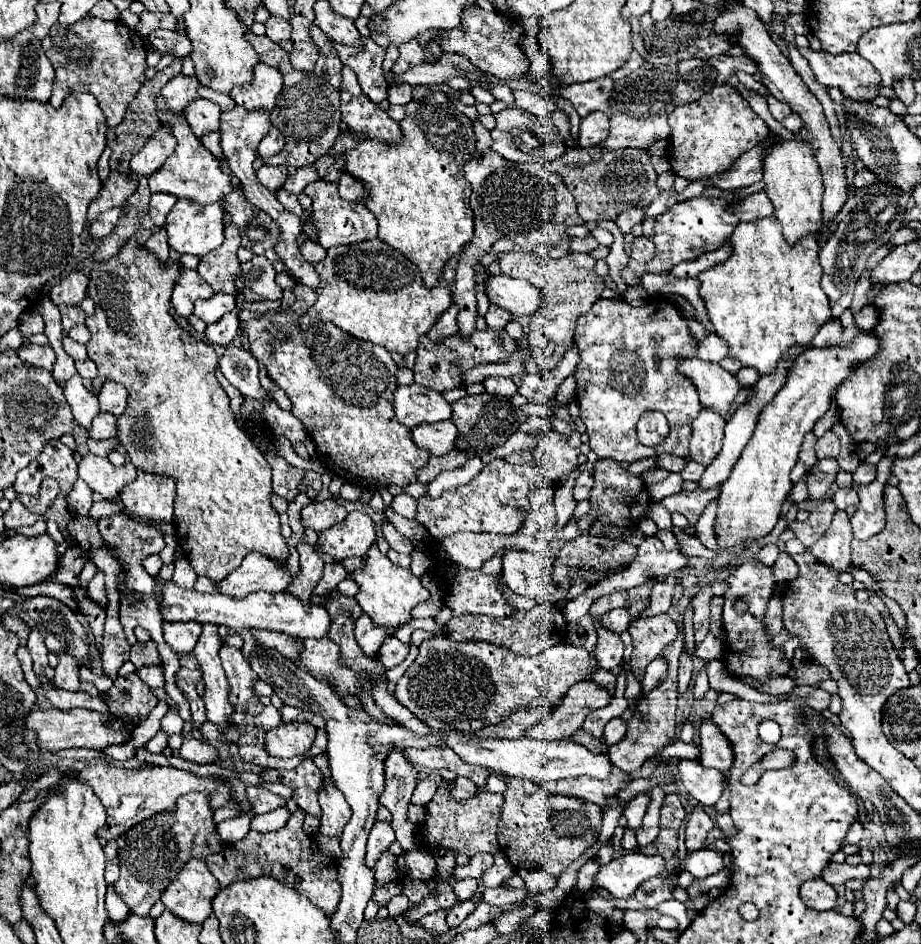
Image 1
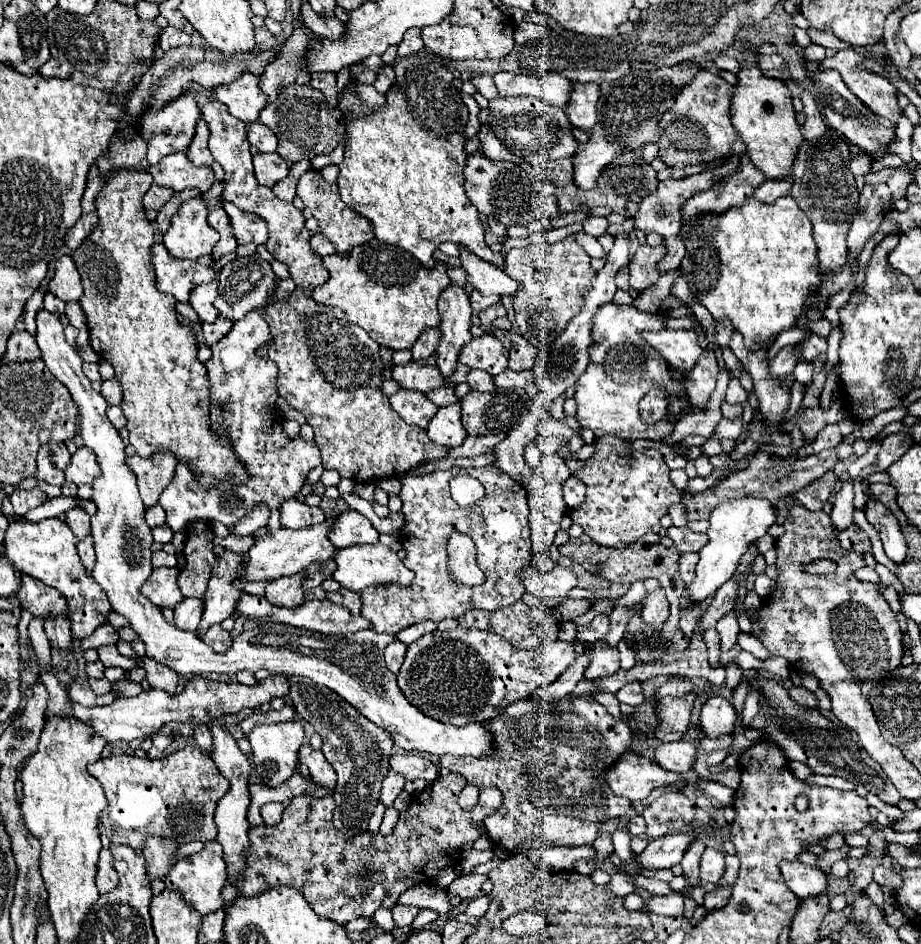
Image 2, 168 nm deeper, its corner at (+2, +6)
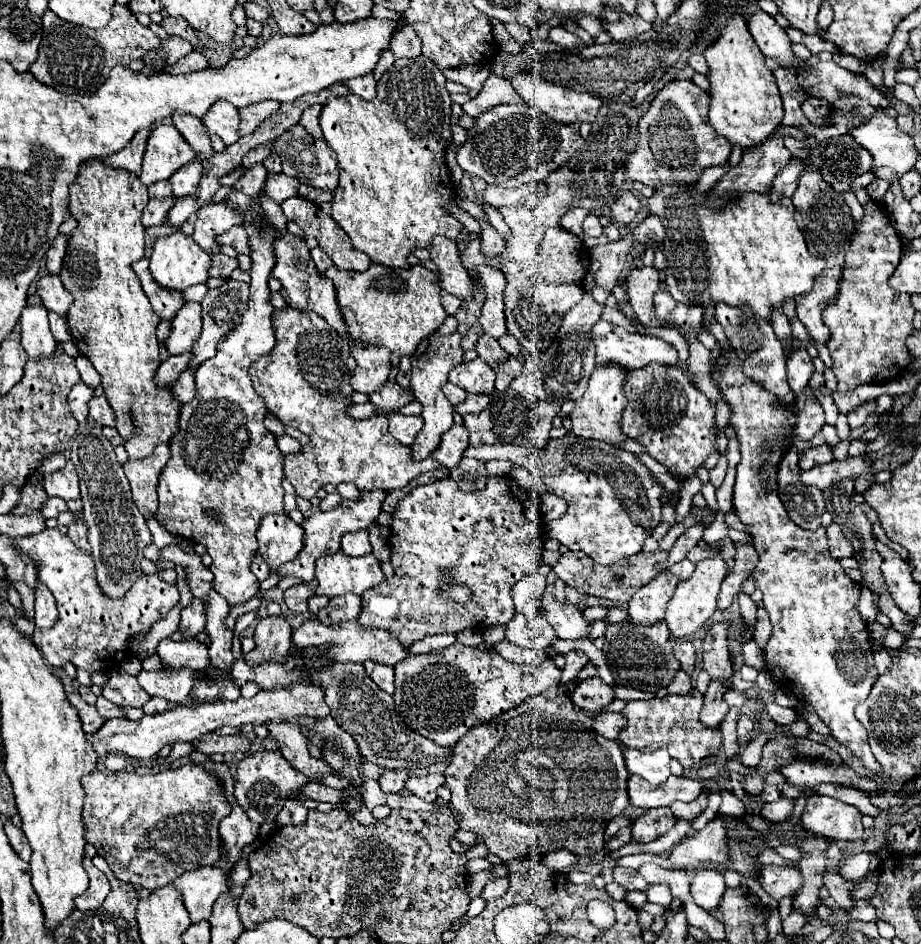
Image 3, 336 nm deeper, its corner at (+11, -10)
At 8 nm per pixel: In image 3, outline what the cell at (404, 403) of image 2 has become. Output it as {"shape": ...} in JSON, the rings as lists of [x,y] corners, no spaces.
{"shape":[[[390,412],[388,420],[390,420],[390,434],[398,442],[402,442],[406,446],[412,446],[414,440],[416,440],[416,434],[422,428],[422,418],[420,416],[404,416],[404,414]]]}

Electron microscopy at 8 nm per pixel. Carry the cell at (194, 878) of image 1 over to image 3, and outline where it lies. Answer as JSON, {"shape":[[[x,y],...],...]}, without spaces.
{"shape":[[[202,866],[194,872],[176,876],[172,884],[182,892],[184,906],[188,908],[190,918],[196,924],[210,918],[216,898],[226,888],[226,874],[216,866]]]}

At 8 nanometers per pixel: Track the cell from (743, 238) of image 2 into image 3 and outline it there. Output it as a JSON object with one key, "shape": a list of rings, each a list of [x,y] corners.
{"shape":[[[662,186],[658,192],[654,192],[652,198],[648,198],[648,210],[650,210],[650,212],[656,212],[656,216],[660,216],[660,220],[662,220],[662,224],[664,224],[664,228],[666,228],[666,240],[664,240],[664,248],[662,248],[662,252],[664,252],[664,256],[666,256],[666,260],[668,260],[666,284],[668,284],[668,288],[670,288],[670,294],[672,294],[678,302],[682,302],[682,304],[700,304],[700,306],[706,306],[710,300],[700,300],[702,296],[706,296],[706,298],[712,298],[714,304],[726,302],[728,306],[750,306],[750,310],[752,310],[756,316],[760,316],[760,318],[764,318],[764,320],[770,322],[772,310],[774,310],[774,308],[782,308],[784,300],[788,300],[788,298],[796,298],[796,296],[800,296],[800,294],[804,294],[804,292],[810,292],[810,290],[814,288],[816,276],[818,276],[818,274],[822,272],[822,268],[824,268],[822,260],[814,258],[814,256],[808,252],[808,248],[806,248],[804,236],[802,236],[802,232],[800,232],[800,228],[798,228],[798,224],[796,224],[796,220],[794,220],[796,208],[794,208],[794,204],[792,204],[790,198],[770,204],[768,194],[746,194],[746,196],[742,196],[742,200],[738,200],[738,204],[730,204],[730,208],[724,208],[724,212],[714,212],[714,210],[708,210],[708,208],[702,206],[702,194],[696,192],[696,190],[692,190],[692,186],[668,186],[668,188]]]}

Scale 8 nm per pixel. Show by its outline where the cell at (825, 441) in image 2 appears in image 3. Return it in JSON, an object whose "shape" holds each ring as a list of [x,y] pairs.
{"shape":[[[822,444],[822,446],[816,446],[816,448],[810,448],[806,450],[802,456],[800,456],[800,470],[810,470],[818,464],[826,464],[830,462],[834,456],[832,456],[832,450],[830,446]]]}

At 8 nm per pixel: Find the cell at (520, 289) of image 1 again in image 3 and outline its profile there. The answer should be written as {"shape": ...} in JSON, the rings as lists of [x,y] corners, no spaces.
{"shape":[[[438,236],[438,240],[434,240],[434,244],[430,248],[430,254],[432,254],[432,262],[438,268],[440,286],[460,300],[472,298],[474,296],[472,276],[460,262],[458,246],[452,240]]]}

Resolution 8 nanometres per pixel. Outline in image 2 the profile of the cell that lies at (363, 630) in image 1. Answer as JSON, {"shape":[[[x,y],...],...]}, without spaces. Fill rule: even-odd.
{"shape":[[[491,464],[483,468],[437,470],[425,476],[403,476],[401,486],[399,498],[403,502],[401,512],[405,516],[405,526],[399,532],[399,540],[407,552],[403,564],[415,572],[415,580],[407,588],[399,588],[399,584],[381,584],[379,588],[365,588],[361,592],[361,614],[371,620],[373,630],[381,634],[397,634],[399,630],[423,620],[441,622],[445,618],[459,618],[467,610],[499,610],[521,600],[525,588],[519,572],[531,562],[531,538],[527,522],[530,510],[527,492],[523,492],[511,480],[511,476]],[[457,474],[469,474],[477,478],[487,490],[485,498],[469,508],[453,502],[449,494],[449,480]],[[453,532],[467,534],[475,542],[479,568],[487,576],[481,586],[471,588],[451,582],[445,548]]]}

